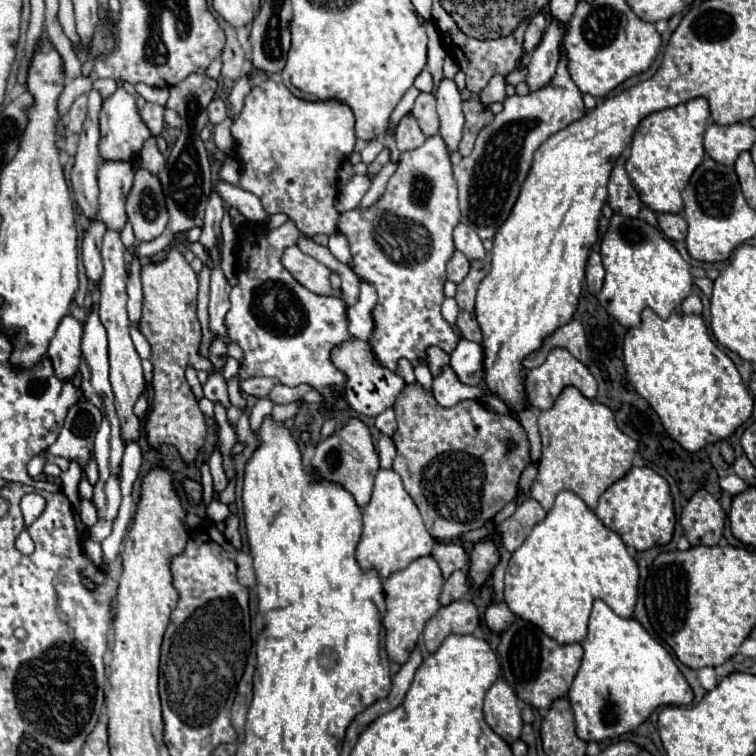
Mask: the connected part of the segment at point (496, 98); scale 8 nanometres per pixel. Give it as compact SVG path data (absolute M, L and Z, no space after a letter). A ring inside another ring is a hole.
M493 76L493 80L481 90L479 98L485 106L489 106L493 102L503 102L505 100L505 78L503 76Z

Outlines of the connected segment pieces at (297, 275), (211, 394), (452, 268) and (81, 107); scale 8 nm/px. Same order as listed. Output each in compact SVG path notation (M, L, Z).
M297 246L285 248L285 252L281 256L281 264L309 292L313 292L313 294L333 294L333 296L341 294L339 290L333 290L331 284L329 284L329 274L331 274L329 268L319 264L315 258L303 254Z
M211 372L207 384L203 386L205 398L211 402L219 402L223 408L229 408L229 396L227 396L227 384L221 372Z
M455 252L453 258L449 260L447 264L447 278L455 284L463 282L463 278L469 274L469 260L461 254L461 252Z
M87 94L79 96L73 102L73 106L71 106L69 114L67 114L67 130L79 134L81 132L81 126L85 122L85 114L87 114Z

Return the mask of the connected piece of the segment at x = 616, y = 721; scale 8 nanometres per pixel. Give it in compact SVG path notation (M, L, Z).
M595 600L589 632L583 644L583 662L569 688L577 736L585 742L601 742L641 726L657 706L687 706L693 700L691 686L673 662L673 656L655 642L633 618L619 618L605 602Z

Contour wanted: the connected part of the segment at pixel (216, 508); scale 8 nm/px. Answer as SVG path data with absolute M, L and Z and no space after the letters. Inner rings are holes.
M213 500L213 502L209 504L209 508L207 508L207 516L211 516L215 522L227 520L229 514L231 514L229 508L227 508L223 502L219 502L219 500Z

